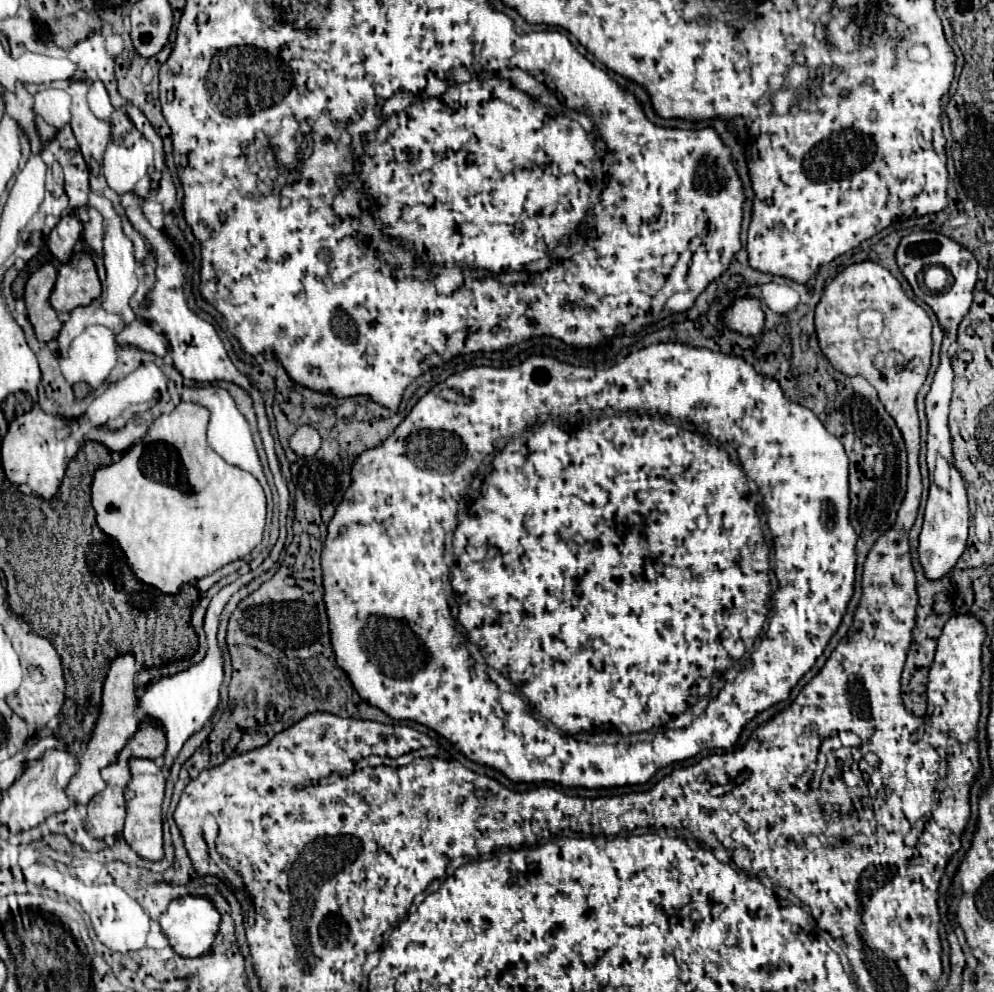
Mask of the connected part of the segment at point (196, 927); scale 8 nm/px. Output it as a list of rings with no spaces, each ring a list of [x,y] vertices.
[[[186,895],[186,897],[178,897],[178,899],[170,901],[168,909],[160,915],[158,923],[162,927],[162,933],[168,939],[170,947],[180,957],[198,957],[198,955],[206,955],[210,951],[210,945],[214,941],[214,933],[218,931],[220,915],[208,899]]]

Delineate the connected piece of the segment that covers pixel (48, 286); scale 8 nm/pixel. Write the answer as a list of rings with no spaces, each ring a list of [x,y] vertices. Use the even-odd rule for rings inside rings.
[[[48,263],[30,275],[26,281],[24,303],[28,309],[28,319],[34,327],[38,341],[52,341],[60,333],[60,319],[50,305],[50,293],[56,283],[56,269]]]

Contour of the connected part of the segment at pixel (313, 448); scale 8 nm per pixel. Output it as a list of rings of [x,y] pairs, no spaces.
[[[302,425],[290,439],[290,449],[300,457],[312,457],[320,449],[320,435],[312,425]]]

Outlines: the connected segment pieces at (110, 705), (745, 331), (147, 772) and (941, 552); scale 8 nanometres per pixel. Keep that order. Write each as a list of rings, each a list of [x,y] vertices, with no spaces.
[[[120,655],[112,661],[110,671],[106,675],[102,693],[102,709],[100,709],[100,717],[94,725],[92,731],[92,739],[88,741],[88,747],[82,755],[80,767],[76,771],[76,775],[72,777],[72,781],[66,787],[66,794],[76,803],[88,805],[90,799],[100,793],[104,789],[104,781],[100,777],[100,769],[104,769],[106,765],[116,763],[118,753],[124,749],[124,745],[128,743],[128,739],[138,731],[138,699],[134,695],[134,675],[136,675],[136,661],[132,655]]]
[[[744,297],[724,311],[724,325],[742,335],[760,335],[764,329],[764,311],[756,299]]]
[[[132,759],[130,761],[132,779],[124,791],[126,797],[126,825],[124,839],[140,857],[148,861],[160,861],[164,857],[162,851],[162,799],[164,799],[164,775],[160,767],[150,759]]]
[[[954,469],[954,479],[950,481],[948,491],[940,491],[934,483],[930,485],[930,497],[924,511],[924,523],[920,531],[920,543],[918,543],[918,561],[924,569],[924,575],[930,581],[938,581],[952,571],[958,557],[966,549],[966,537],[968,537],[966,487],[962,475]]]

